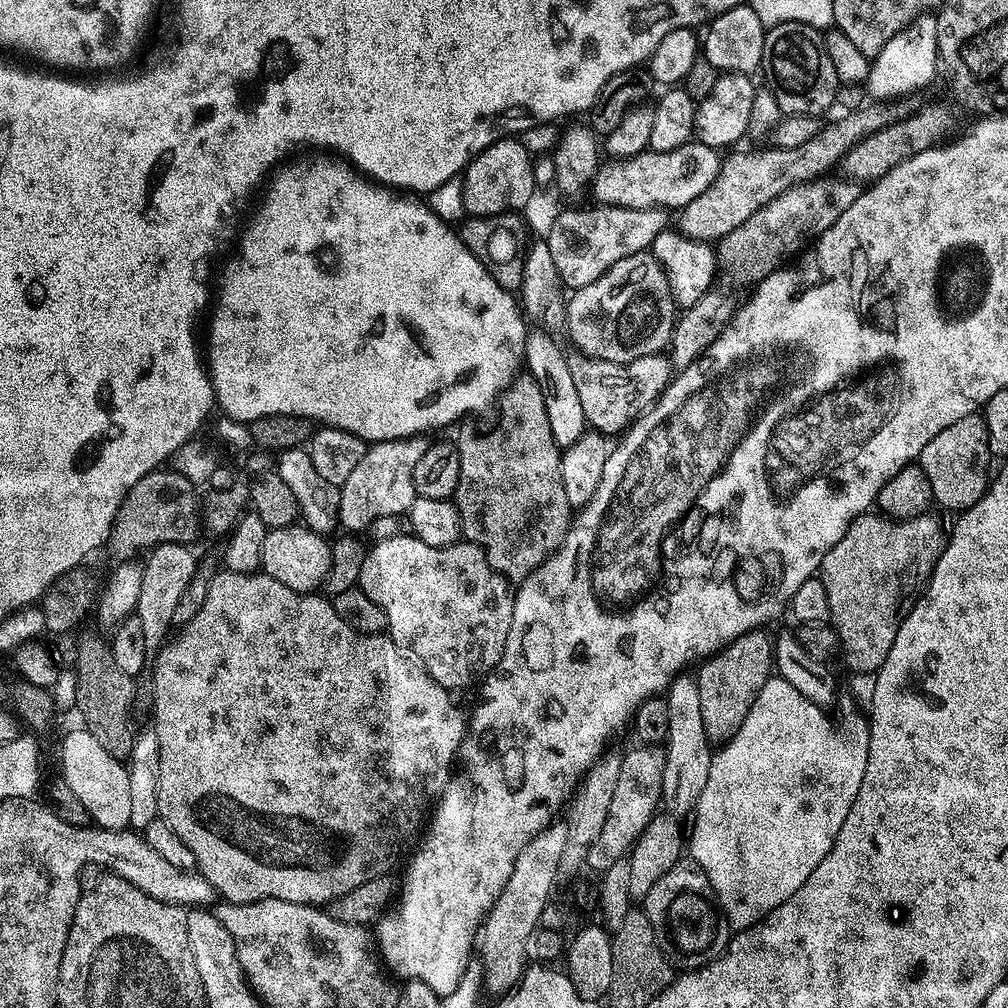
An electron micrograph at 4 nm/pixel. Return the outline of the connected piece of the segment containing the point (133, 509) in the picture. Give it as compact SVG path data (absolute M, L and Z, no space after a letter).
M157 470L146 474L146 478L142 478L135 484L135 486L128 492L128 497L124 502L118 514L112 523L112 529L108 535L107 547L112 548L112 552L117 556L117 561L128 562L141 552L147 553L153 546L166 544L187 544L189 546L195 545L195 540L200 536L202 531L202 496L198 493L198 486L194 482L190 482L190 478L180 475L179 472L172 470L164 472L165 470Z

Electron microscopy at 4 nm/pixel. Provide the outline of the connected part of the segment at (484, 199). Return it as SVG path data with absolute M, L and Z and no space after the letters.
M501 138L479 152L462 173L464 185L460 200L468 216L501 216L504 212L521 210L537 195L534 182L533 153L526 150L523 139Z

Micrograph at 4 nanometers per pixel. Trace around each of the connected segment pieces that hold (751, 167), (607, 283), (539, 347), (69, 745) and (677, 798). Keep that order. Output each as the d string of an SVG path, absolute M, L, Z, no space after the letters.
M868 102L865 108L848 112L838 117L833 124L825 123L820 129L820 135L810 138L810 142L802 142L802 146L768 146L765 152L729 151L720 161L718 178L714 178L714 182L710 182L710 186L706 186L706 190L694 198L694 202L679 209L679 231L695 240L723 241L735 228L741 228L754 213L778 198L778 194L790 190L796 184L821 179L826 174L823 172L834 168L852 147L862 142L862 138L891 123L894 113L888 108L891 107L884 102Z
M645 250L638 254L630 254L626 258L622 258L622 262L614 262L614 266L610 266L602 274L602 278L598 278L594 282L590 282L590 286L582 286L575 289L571 293L572 301L568 304L568 334L573 342L577 344L579 351L585 356L591 356L593 360L605 360L606 362L618 362L625 364L626 362L634 362L634 358L642 358L643 356L654 356L663 353L665 349L671 345L672 332L676 328L678 319L678 305L676 299L672 297L670 290L670 282L667 274L664 273L664 268L656 261L656 257L651 251Z
M529 331L524 347L524 364L527 375L533 376L542 390L542 403L546 405L546 419L550 422L550 434L561 450L573 446L586 432L586 421L582 414L582 401L574 386L574 377L570 374L568 356L554 344L544 332Z
M88 729L72 730L63 738L60 764L61 779L86 808L89 819L97 827L108 831L125 831L130 826L131 797L127 767L106 750L102 750L98 738L90 734Z
M688 672L674 676L666 690L665 700L669 711L670 734L664 748L663 782L661 795L663 801L678 810L691 811L706 786L710 774L710 762L714 750L702 719L701 694L695 677Z

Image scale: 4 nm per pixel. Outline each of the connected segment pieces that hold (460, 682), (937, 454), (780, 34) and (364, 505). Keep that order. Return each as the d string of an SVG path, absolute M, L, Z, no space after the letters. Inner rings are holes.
M411 534L388 536L385 540L378 541L373 548L369 547L365 551L358 587L370 598L374 598L374 602L378 602L378 606L382 606L388 619L387 635L392 637L393 642L399 648L405 648L410 655L418 658L418 662L422 662L422 666L426 666L426 670L434 678L434 682L438 682L442 687L457 690L456 688L468 688L471 684L476 686L483 681L484 677L496 670L498 662L502 658L502 650L506 650L506 638L510 634L510 622L514 614L514 588L509 581L493 570L486 554L476 544L457 542L450 546L426 546L426 542L422 542L417 536Z
M977 414L958 418L954 426L946 426L946 430L934 434L934 438L922 446L918 463L926 478L930 478L933 501L951 514L959 514L984 497L990 483L988 463L993 460L983 415Z
M802 22L773 24L765 31L760 68L762 73L764 72L765 82L763 83L772 92L784 116L823 117L824 111L836 100L836 88L841 87L838 74L834 70L834 62L830 62L830 54L826 54L824 32Z
M425 437L384 440L369 445L366 454L354 466L353 473L339 487L339 527L347 533L356 534L378 518L407 513L417 498L413 484L415 463L422 458L428 446L429 441Z

